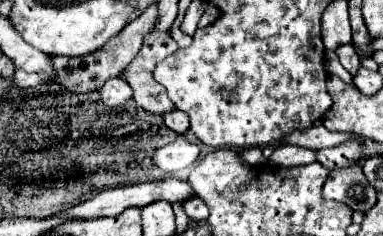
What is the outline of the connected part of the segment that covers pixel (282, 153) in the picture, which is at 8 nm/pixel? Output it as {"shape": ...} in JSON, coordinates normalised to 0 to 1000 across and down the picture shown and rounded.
{"shape":[[[752,610],[726,619],[705,661],[705,686],[715,703],[742,703],[742,712],[804,695],[804,686],[820,686],[820,678],[825,678],[825,644],[794,636],[794,627],[778,627],[778,619],[752,619]]]}

